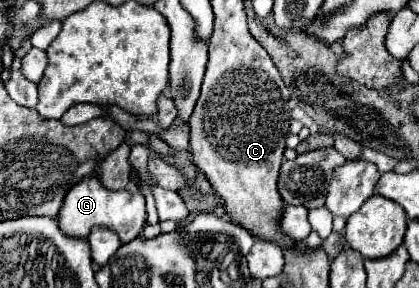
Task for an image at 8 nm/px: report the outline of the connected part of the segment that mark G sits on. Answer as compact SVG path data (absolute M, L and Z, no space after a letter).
M88 176L68 190L56 220L58 220L58 228L70 238L88 238L88 234L94 226L106 226L106 228L114 230L126 244L140 236L142 226L146 222L144 196L140 190L134 190L134 192L106 190L94 176Z

